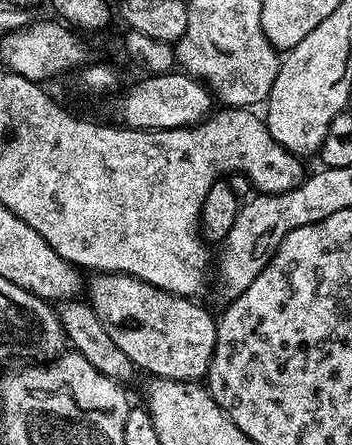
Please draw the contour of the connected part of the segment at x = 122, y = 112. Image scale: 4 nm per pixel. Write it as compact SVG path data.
M186 73L148 74L135 83L119 99L119 119L132 131L164 131L178 127L194 127L212 114L213 96L205 83Z

